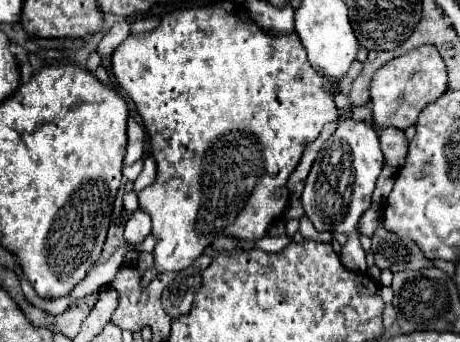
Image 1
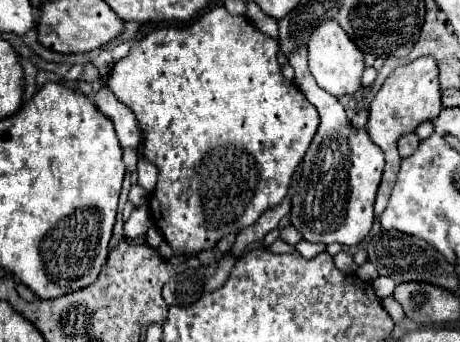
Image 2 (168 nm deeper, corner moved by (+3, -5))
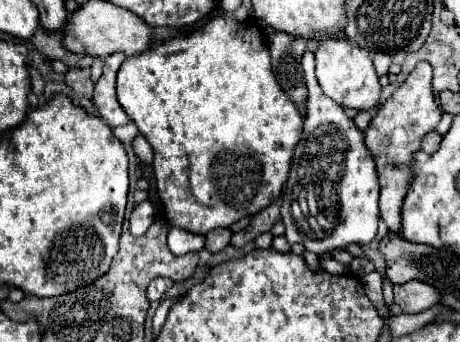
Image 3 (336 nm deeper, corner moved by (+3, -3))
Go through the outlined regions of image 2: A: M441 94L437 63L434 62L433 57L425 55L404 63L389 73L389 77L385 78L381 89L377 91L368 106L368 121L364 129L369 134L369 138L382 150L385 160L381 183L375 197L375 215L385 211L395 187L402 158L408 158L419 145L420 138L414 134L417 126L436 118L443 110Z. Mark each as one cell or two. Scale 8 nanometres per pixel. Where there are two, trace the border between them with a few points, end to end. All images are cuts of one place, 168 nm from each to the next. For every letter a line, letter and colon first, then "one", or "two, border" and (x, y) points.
A: two, border (413, 132), (405, 133), (396, 142), (397, 152), (401, 159)

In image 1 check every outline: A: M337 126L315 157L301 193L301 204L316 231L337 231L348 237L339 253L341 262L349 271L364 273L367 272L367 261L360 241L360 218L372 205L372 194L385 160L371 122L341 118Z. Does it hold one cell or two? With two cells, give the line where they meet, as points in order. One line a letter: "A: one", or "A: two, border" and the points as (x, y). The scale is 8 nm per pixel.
A: one

